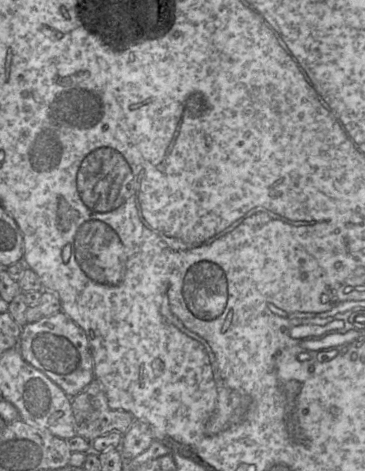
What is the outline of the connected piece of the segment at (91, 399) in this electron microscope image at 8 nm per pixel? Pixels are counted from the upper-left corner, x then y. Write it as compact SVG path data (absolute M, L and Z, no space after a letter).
M95 378L73 397L71 409L76 435L90 443L109 432L125 434L135 421L131 413L109 407L104 389Z

